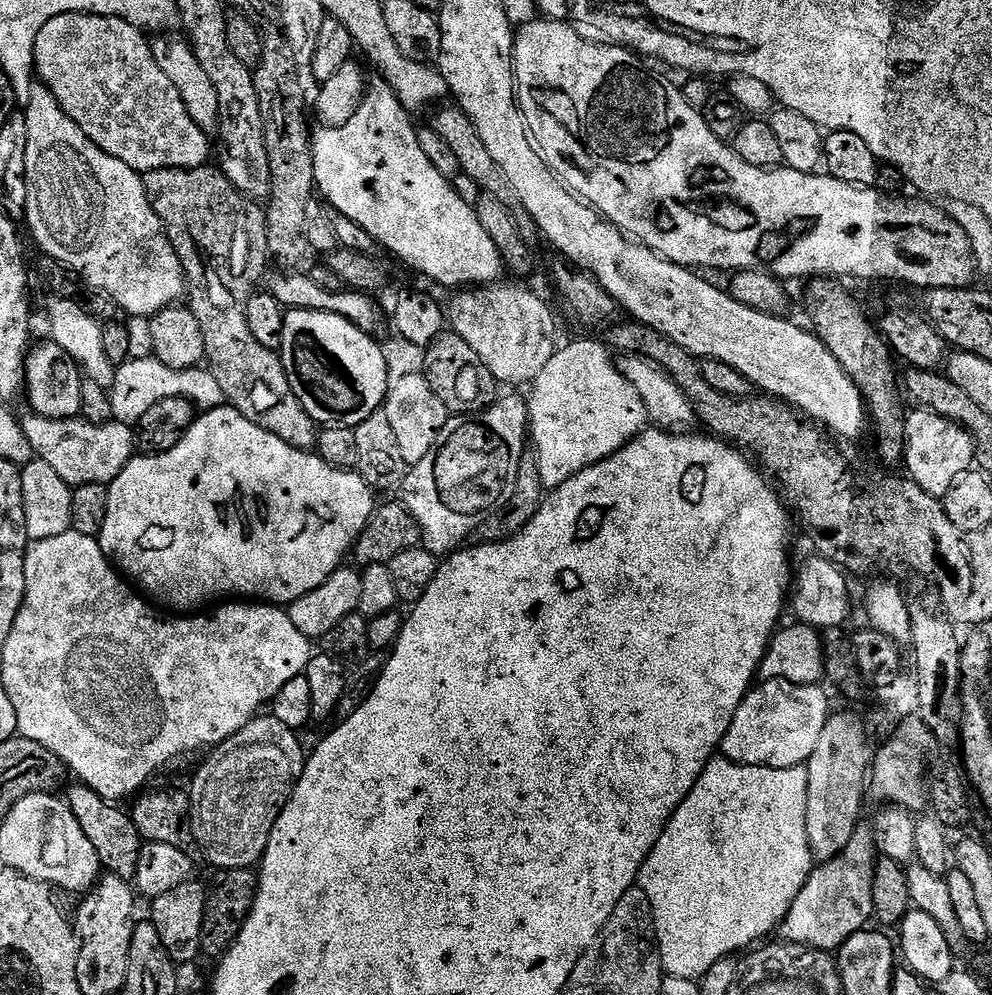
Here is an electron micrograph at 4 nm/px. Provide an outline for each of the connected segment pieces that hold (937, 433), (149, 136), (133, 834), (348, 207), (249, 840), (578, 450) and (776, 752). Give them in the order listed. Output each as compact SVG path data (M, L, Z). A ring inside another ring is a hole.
M912 410L907 413L904 423L903 467L908 467L907 475L926 494L942 498L950 486L963 472L973 467L976 459L976 441L967 427L954 420L942 418L936 412ZM968 431L968 432L967 432Z
M71 12L50 18L36 35L34 72L39 83L54 94L60 109L106 154L126 162L138 173L163 168L202 168L209 163L209 133L194 122L182 102L182 94L162 74L152 53L149 37L141 29L117 16L90 16L87 12Z
M76 782L73 785L72 789L67 789L69 792L66 803L70 806L74 818L78 818L78 826L82 826L86 838L90 838L93 843L94 850L98 850L101 865L111 875L129 882L135 881L142 841L138 826L134 826L131 815L125 809L124 812L120 809L123 807L102 799L94 789L86 787L85 784Z
M369 83L350 122L341 128L321 127L320 133L317 131L313 135L314 178L319 195L329 205L332 203L346 219L353 220L366 235L373 236L386 251L405 260L414 271L437 280L444 288L463 290L499 281L505 266L504 259L498 254L498 246L494 246L490 234L486 234L482 222L478 222L475 207L462 199L452 188L451 179L442 175L434 162L426 158L426 150L420 145L420 133L412 120L388 83Z
M260 714L242 730L238 730L238 734L223 740L211 749L210 754L205 755L208 757L197 770L190 787L190 836L193 841L200 840L200 848L205 858L213 864L213 869L252 868L263 861L274 822L278 822L304 773L306 748L304 752L296 736L299 735L293 728L282 726L278 718Z
M572 340L565 348L557 347L550 362L542 366L542 374L530 385L532 396L527 397L530 444L536 447L538 474L545 489L562 486L574 474L610 458L645 431L649 423L638 390L617 370L613 353L604 344L596 340Z
M766 680L759 686L749 691L748 697L734 714L734 722L730 722L730 730L726 730L724 741L720 743L723 759L746 766L768 764L771 768L807 765L810 754L814 754L814 746L818 746L818 738L822 738L822 730L830 715L828 696L823 692L823 687L820 684L795 684L785 680Z

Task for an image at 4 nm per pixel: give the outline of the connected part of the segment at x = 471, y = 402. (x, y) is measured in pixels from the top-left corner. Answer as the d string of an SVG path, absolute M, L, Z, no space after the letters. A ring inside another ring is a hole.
M451 330L441 332L440 337L433 344L428 345L423 356L423 375L427 376L430 386L436 391L438 398L442 398L449 413L480 412L496 403L498 385L494 374L490 374L490 370L482 362L482 358L478 358L478 354L474 354L474 350L470 350L470 346L457 332Z

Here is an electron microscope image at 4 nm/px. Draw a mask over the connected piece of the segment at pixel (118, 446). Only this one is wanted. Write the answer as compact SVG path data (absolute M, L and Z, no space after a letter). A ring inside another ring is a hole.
M28 414L28 417L23 417L22 425L33 453L73 488L83 484L112 484L138 452L135 431L119 422L92 424L83 418L51 420Z

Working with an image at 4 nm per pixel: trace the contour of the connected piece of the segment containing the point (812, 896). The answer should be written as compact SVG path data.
M871 827L856 829L854 838L844 850L832 860L825 860L813 867L802 894L794 898L794 906L786 914L778 929L781 941L804 944L807 948L818 948L822 952L835 953L854 934L869 927L868 919L874 913L874 870L878 859L876 838Z

